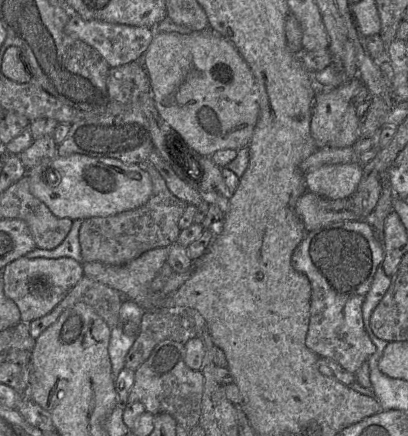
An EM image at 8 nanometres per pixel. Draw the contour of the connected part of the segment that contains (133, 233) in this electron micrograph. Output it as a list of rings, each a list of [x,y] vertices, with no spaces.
[[[146,162],[143,167],[152,182],[152,194],[142,206],[106,217],[84,219],[79,230],[79,242],[83,262],[100,262],[106,265],[124,265],[143,253],[176,243],[180,233],[179,219],[187,204],[175,197],[157,169]]]

